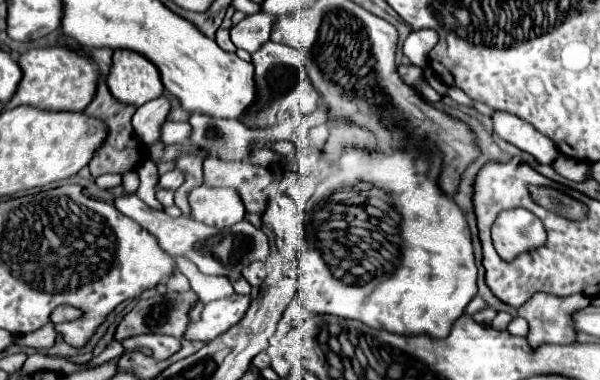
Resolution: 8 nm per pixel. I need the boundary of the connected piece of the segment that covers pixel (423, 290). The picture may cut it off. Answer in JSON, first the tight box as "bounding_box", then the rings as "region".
{"bounding_box":[301,149,477,339],"region":[[[349,149],[343,153],[343,157],[333,167],[331,175],[317,187],[317,193],[311,197],[311,203],[307,205],[307,223],[305,223],[305,237],[309,241],[309,259],[301,261],[301,291],[305,295],[305,307],[311,313],[333,313],[337,317],[345,319],[359,319],[365,325],[373,329],[385,329],[395,335],[403,337],[419,337],[429,335],[431,339],[445,339],[451,331],[451,325],[457,321],[459,315],[463,315],[469,301],[477,295],[477,267],[473,257],[473,245],[467,221],[461,213],[461,209],[455,205],[455,201],[437,187],[437,173],[441,169],[441,153],[433,149],[421,149],[417,153],[411,151],[397,151],[395,155],[383,155],[369,153],[363,149]]]}

